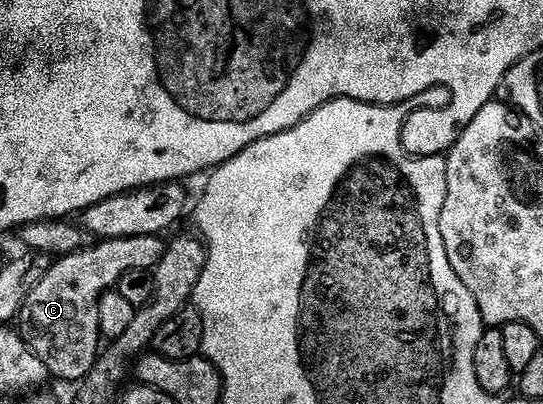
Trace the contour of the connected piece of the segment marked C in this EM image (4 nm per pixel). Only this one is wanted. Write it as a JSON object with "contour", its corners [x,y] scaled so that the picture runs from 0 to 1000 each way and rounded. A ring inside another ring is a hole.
{"contour":[[[293,584],[201,589],[92,651],[94,663],[66,696],[50,733],[46,834],[96,938],[151,948],[186,884],[182,755],[192,728],[210,720],[238,673],[284,671],[306,621],[308,599]]]}

